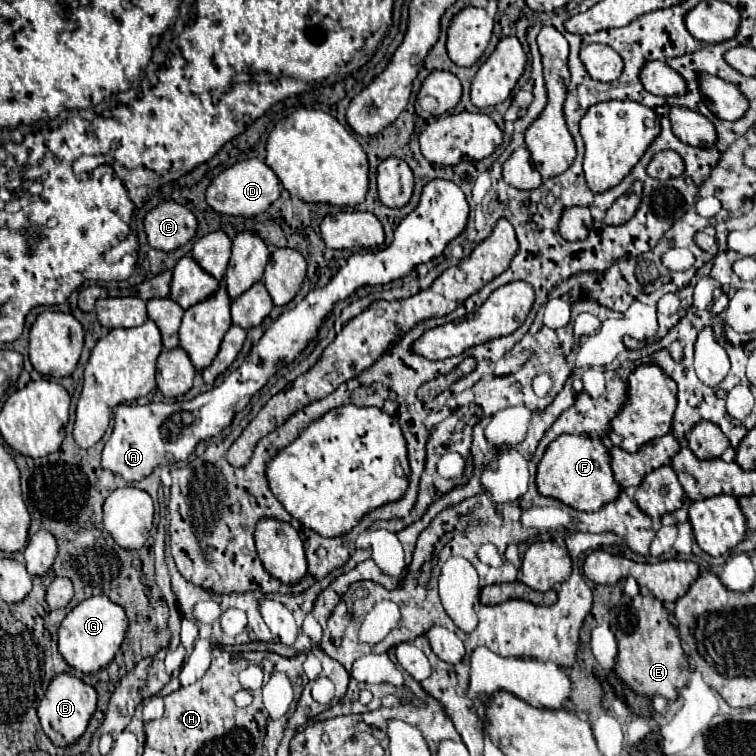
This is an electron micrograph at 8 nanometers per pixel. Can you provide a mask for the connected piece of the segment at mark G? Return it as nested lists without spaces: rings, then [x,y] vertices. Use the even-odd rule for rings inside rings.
[[[106,596],[86,598],[62,620],[58,630],[58,650],[70,668],[82,674],[96,674],[114,660],[126,636],[126,628],[128,618],[122,606],[110,602]]]

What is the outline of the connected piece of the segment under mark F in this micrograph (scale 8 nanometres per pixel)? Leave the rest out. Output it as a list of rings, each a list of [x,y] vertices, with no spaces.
[[[562,434],[548,444],[540,464],[536,484],[540,494],[552,496],[574,510],[596,512],[604,504],[614,502],[620,494],[620,484],[614,482],[610,468],[610,454],[602,440],[592,440],[576,434]]]

